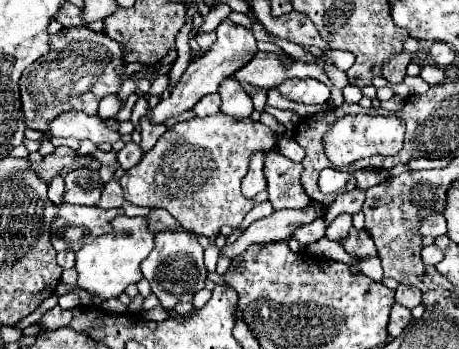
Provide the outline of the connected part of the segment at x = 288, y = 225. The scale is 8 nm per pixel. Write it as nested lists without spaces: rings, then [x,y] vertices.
[[[281,209],[275,211],[269,217],[257,219],[253,221],[235,243],[225,245],[221,249],[221,257],[237,257],[239,253],[243,253],[247,247],[251,247],[253,243],[277,243],[277,241],[285,241],[291,237],[291,233],[295,231],[297,225],[301,223],[311,223],[313,219],[321,217],[323,209],[307,209],[307,211],[295,211],[295,209]]]

